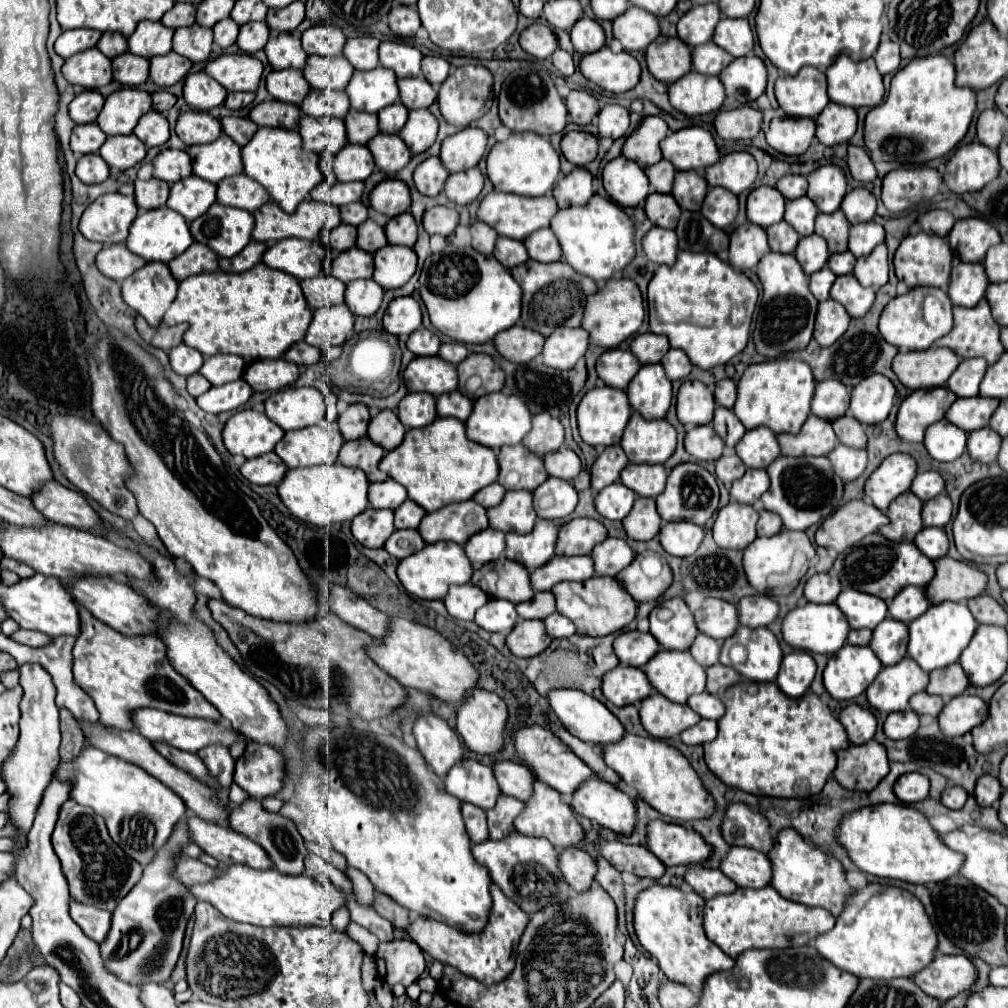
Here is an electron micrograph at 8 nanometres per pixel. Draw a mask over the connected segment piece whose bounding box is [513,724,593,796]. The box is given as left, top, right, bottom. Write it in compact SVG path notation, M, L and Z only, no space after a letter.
M539 724L517 728L513 734L513 744L515 744L517 756L531 770L535 780L559 790L565 796L573 794L573 790L593 774L587 768L587 764L583 764L583 760L579 760L557 736L551 736L551 732L547 732L547 728L539 726Z

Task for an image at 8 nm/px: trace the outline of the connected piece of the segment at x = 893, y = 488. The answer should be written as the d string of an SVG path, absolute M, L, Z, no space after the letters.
M909 454L889 456L869 476L865 484L865 494L881 512L885 512L899 494L911 488L915 474L917 474L917 464Z

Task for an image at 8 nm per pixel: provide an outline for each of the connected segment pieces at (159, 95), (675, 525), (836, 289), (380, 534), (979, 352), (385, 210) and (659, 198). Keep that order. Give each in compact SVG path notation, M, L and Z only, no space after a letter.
M159 90L159 92L151 94L151 96L153 96L153 110L157 110L161 114L167 114L167 110L173 108L173 104L177 102L177 98L173 94L165 92L165 90Z
M687 520L663 524L659 532L659 540L665 552L671 556L681 556L681 558L691 556L703 542L703 536L705 536L705 530Z
M847 274L847 276L837 276L831 288L831 298L841 302L851 318L861 318L873 306L875 290L861 286L853 274Z
M369 508L363 516L355 516L351 524L355 540L367 548L383 548L387 538L393 534L393 512Z
M983 298L973 308L953 308L955 326L953 330L939 338L935 344L951 348L961 358L983 356L989 364L995 364L1005 352L999 338L999 324L993 320L989 302Z
M387 178L379 182L371 194L369 194L369 204L373 210L395 218L403 212L409 210L411 206L411 190L403 180L397 178Z
M659 192L647 196L645 212L647 218L661 228L675 228L681 216L681 208L675 202L675 198L671 194L659 194Z

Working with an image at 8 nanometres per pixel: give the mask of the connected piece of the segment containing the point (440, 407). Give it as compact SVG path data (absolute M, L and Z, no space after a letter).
M459 390L437 398L437 414L439 416L453 416L453 418L465 422L471 412L473 412L473 402Z

